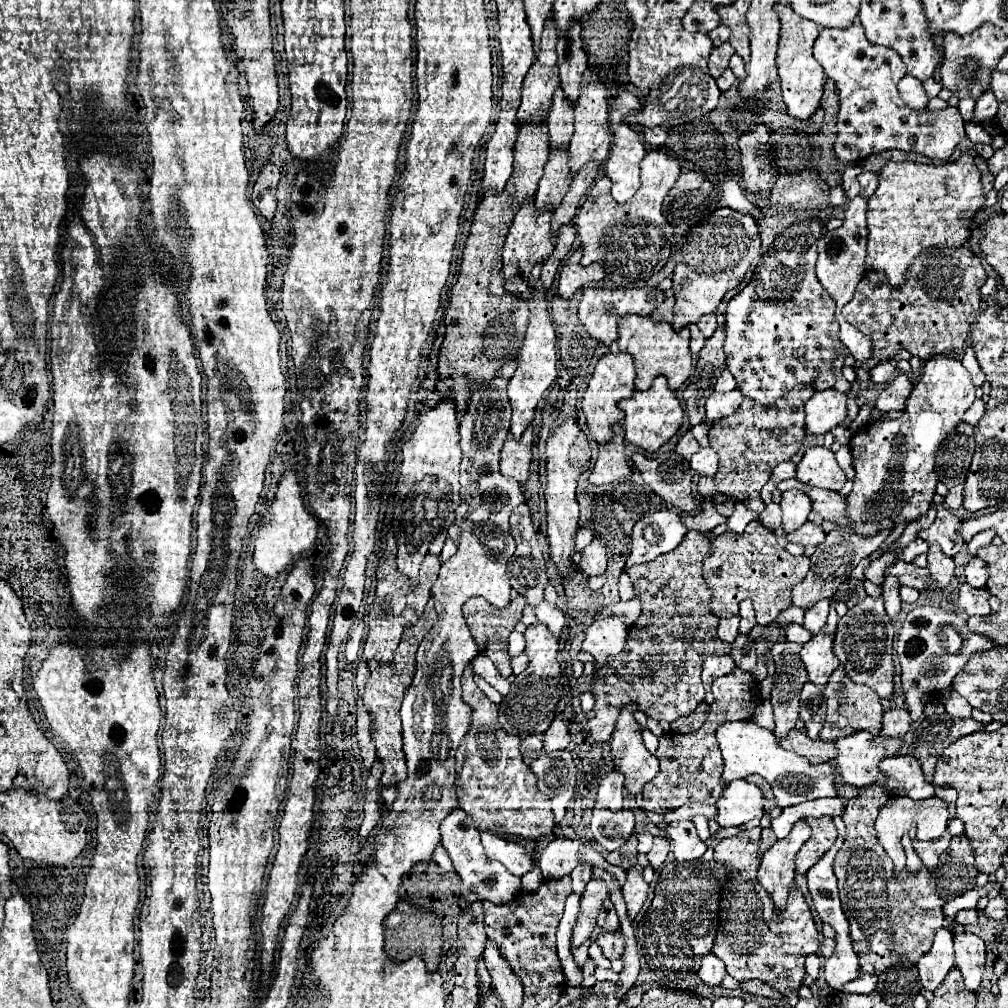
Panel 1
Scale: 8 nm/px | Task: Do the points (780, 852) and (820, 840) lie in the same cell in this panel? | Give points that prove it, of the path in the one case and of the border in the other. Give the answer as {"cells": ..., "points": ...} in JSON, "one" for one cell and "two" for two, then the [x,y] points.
{"cells":"two","points":[[796,873],[797,854],[800,852],[800,849],[807,843],[807,840],[811,837],[811,827],[807,824],[806,819]]}

